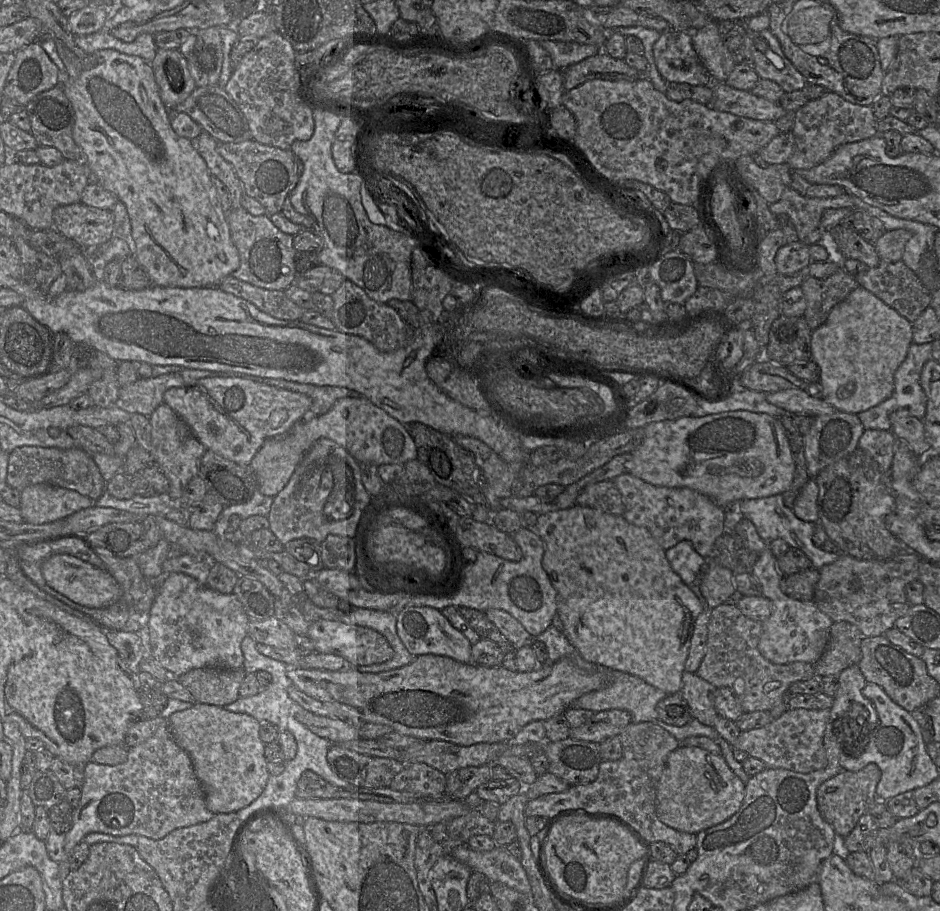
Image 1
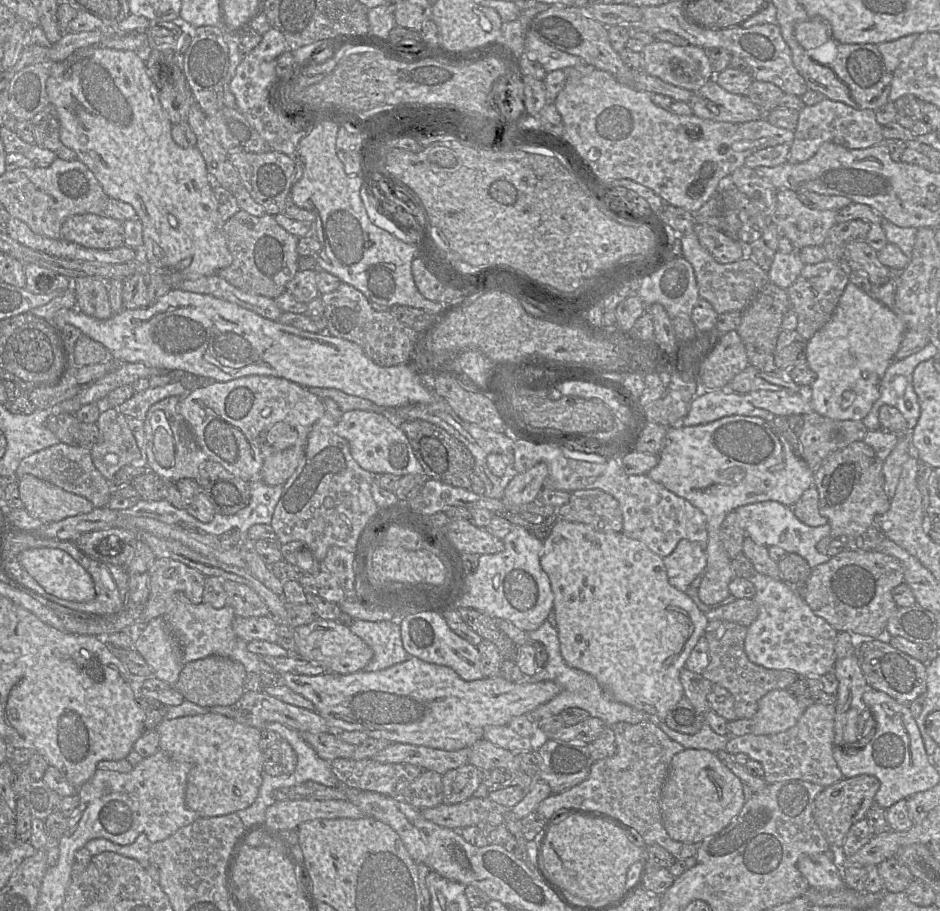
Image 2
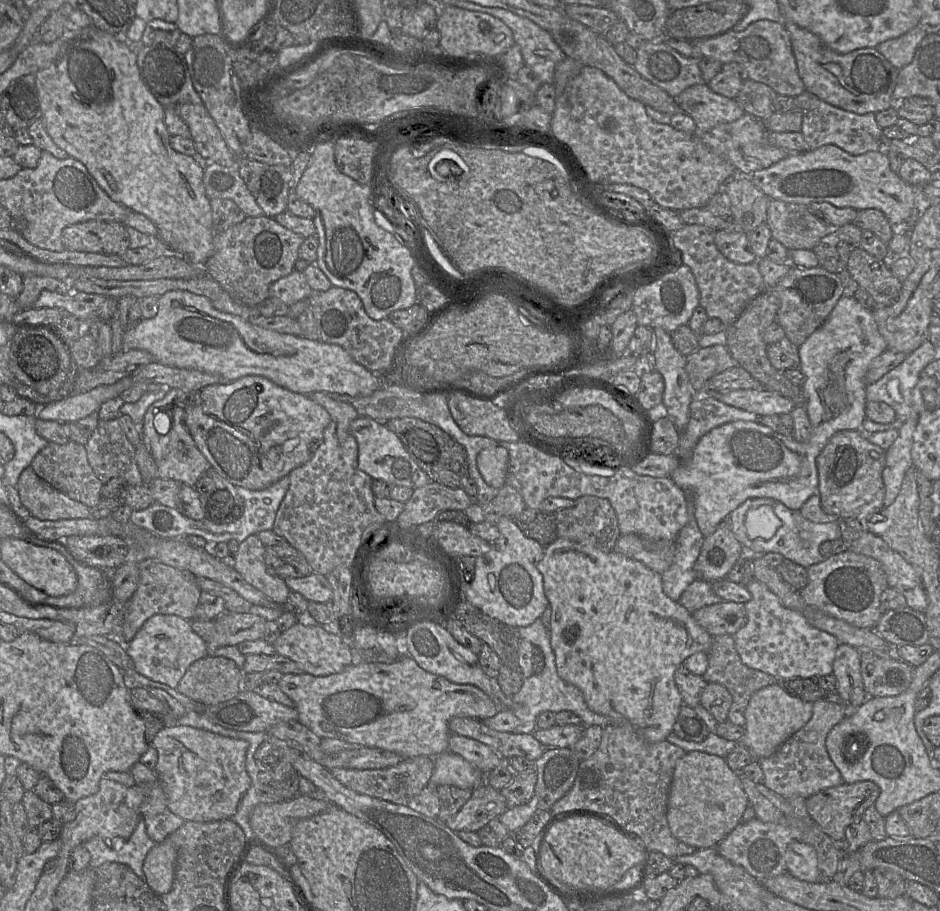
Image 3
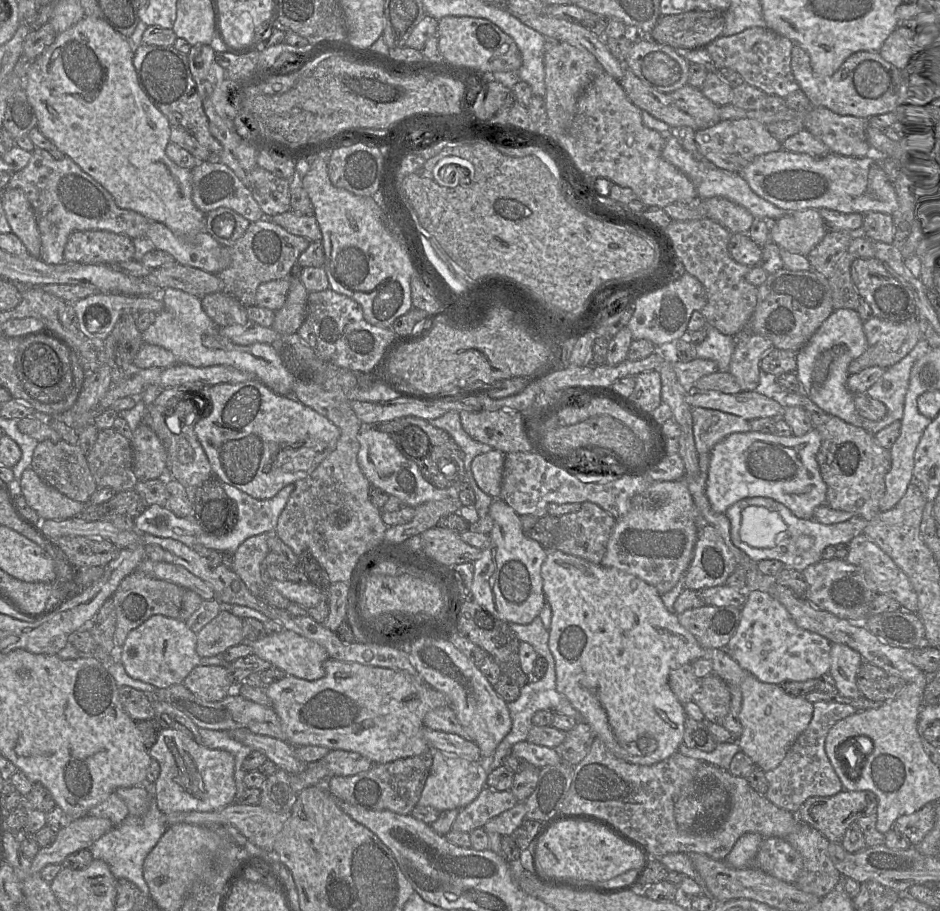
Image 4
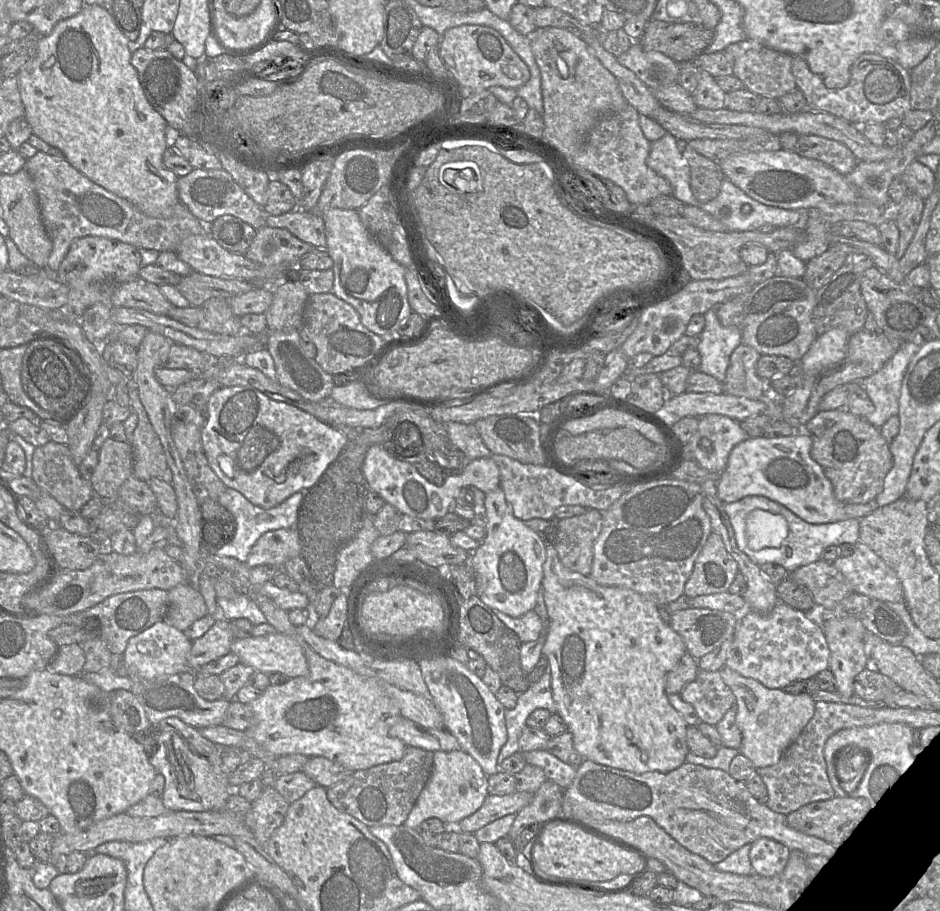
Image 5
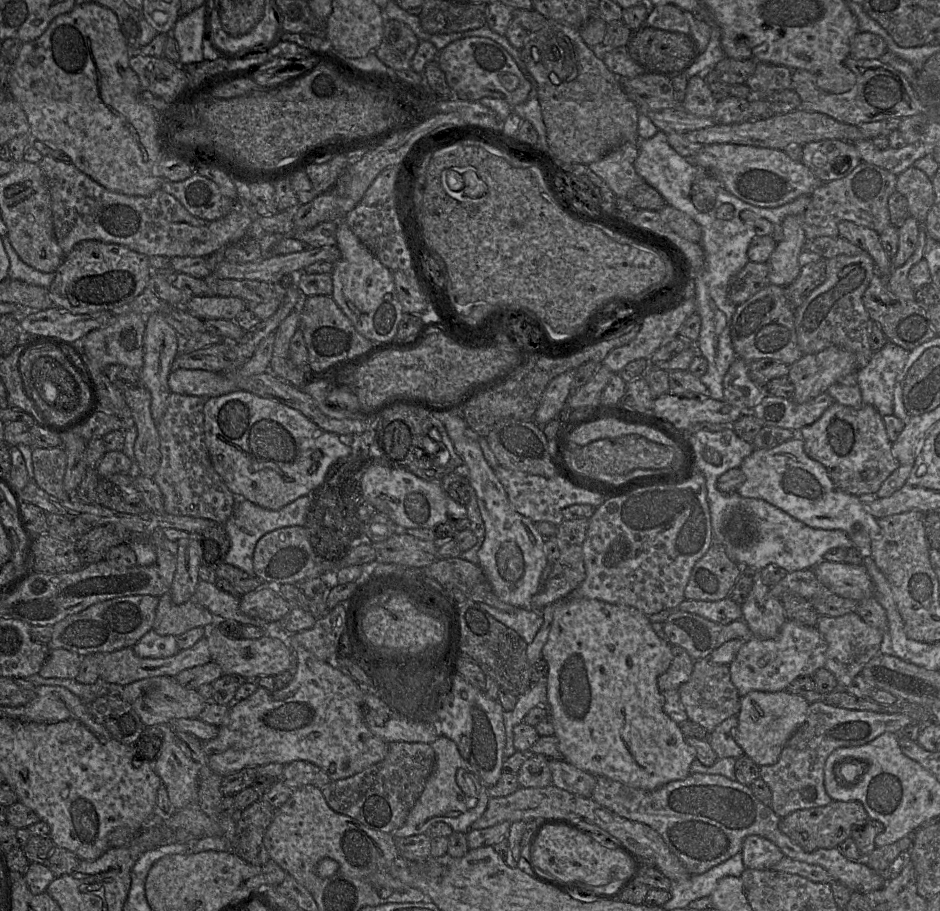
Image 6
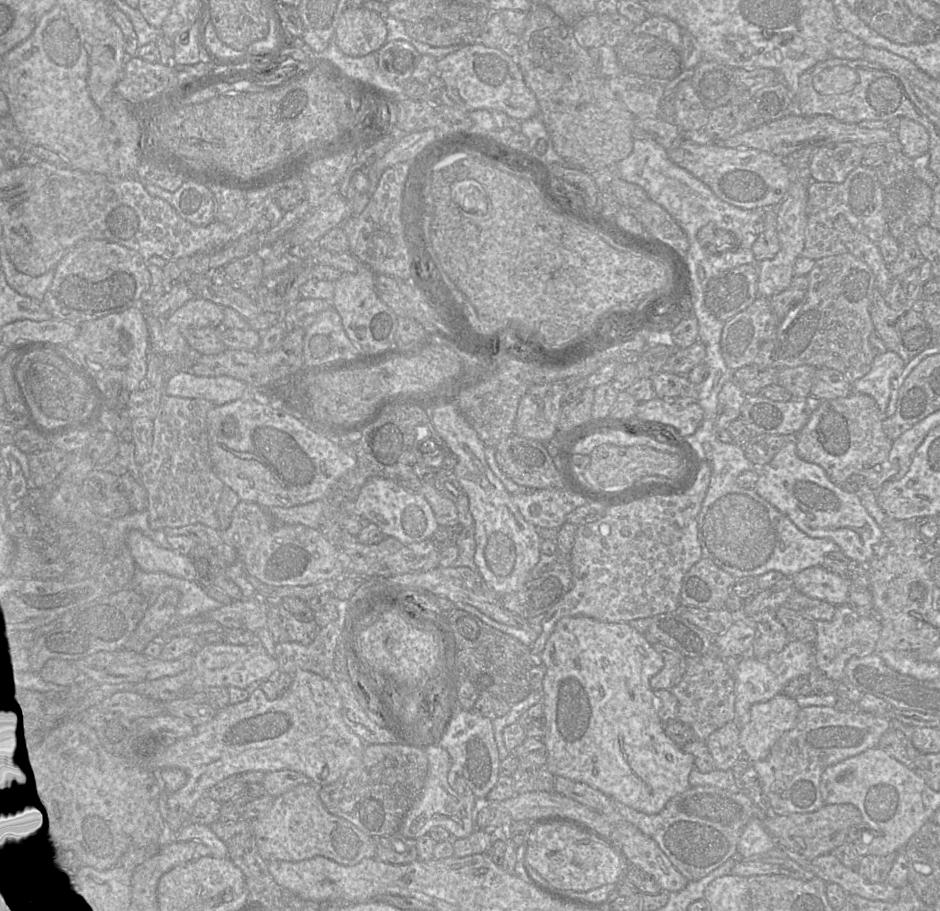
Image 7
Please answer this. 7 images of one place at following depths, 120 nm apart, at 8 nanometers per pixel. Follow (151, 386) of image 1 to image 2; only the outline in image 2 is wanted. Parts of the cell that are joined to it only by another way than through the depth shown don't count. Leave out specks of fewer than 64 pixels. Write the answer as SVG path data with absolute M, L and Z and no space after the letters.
M174 381L165 386L148 388L145 391L137 392L117 409L124 416L131 416L145 421L149 409L154 404L172 396L183 397L187 392L187 388L182 382Z

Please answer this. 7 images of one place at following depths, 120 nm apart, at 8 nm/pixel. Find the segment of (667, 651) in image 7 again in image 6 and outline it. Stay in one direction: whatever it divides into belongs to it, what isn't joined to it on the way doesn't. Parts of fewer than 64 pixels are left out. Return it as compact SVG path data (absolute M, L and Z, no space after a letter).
M671 645L671 651L673 654L672 662L669 668L657 679L658 687L661 692L678 690L680 685L690 679L694 668L695 661L685 649L680 646Z

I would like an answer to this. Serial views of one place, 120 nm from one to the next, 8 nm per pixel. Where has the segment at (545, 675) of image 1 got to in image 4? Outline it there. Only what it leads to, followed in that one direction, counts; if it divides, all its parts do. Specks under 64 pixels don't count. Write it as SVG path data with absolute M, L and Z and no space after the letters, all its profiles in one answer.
M328 658L324 662L325 676L314 681L308 681L292 675L285 675L281 680L272 683L266 687L266 693L271 700L272 708L280 718L282 728L287 737L287 742L291 745L298 746L324 746L330 750L345 750L360 753L362 756L370 759L374 764L385 764L399 759L418 756L430 750L427 742L423 737L423 719L425 715L438 707L449 705L447 697L440 691L429 686L422 680L416 680L406 672L390 668L362 665L355 662L343 662Z

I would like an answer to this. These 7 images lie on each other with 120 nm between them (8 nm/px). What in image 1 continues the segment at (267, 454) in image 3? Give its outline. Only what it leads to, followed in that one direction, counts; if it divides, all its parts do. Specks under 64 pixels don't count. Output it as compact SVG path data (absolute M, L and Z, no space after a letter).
M206 377L198 380L194 380L188 382L182 387L173 387L168 389L164 393L164 403L166 403L171 409L181 418L183 421L191 428L195 436L199 439L199 441L206 447L206 449L212 450L215 453L223 456L224 458L231 460L240 465L250 465L253 457L258 452L258 450L262 447L264 442L267 439L276 437L276 436L284 436L288 434L297 423L304 420L310 414L310 407L312 404L312 400L305 394L289 391L281 388L277 388L268 384L264 384L261 382L257 382L250 379L244 379L240 377Z

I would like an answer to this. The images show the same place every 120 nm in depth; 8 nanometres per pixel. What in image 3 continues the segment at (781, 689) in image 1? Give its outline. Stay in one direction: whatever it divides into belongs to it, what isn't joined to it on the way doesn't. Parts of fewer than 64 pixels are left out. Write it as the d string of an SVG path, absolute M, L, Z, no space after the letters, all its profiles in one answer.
M724 634L715 636L712 639L712 645L707 652L708 655L708 668L703 679L707 683L719 683L727 688L732 696L732 705L728 713L728 721L738 726L745 726L744 712L749 703L751 696L758 690L779 683L779 681L770 674L749 668L746 666L735 647L733 635Z

